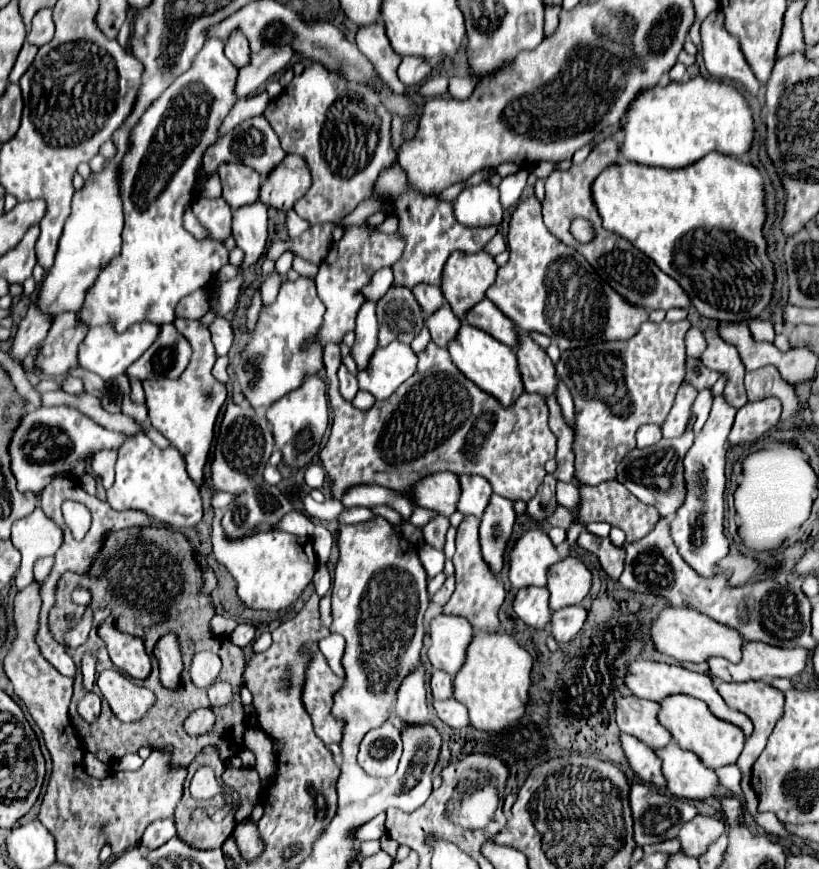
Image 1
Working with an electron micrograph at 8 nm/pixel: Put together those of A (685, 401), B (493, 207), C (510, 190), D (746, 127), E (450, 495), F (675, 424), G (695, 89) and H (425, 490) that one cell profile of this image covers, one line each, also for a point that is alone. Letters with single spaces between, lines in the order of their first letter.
A F
B
C
D G
E H

